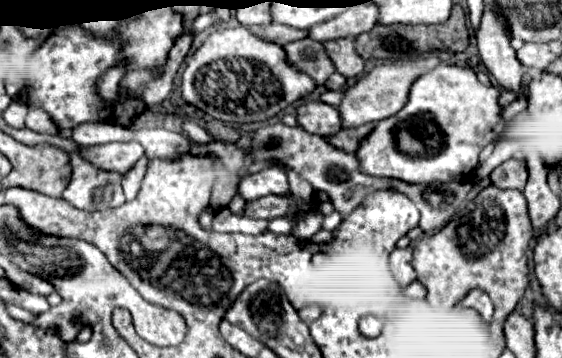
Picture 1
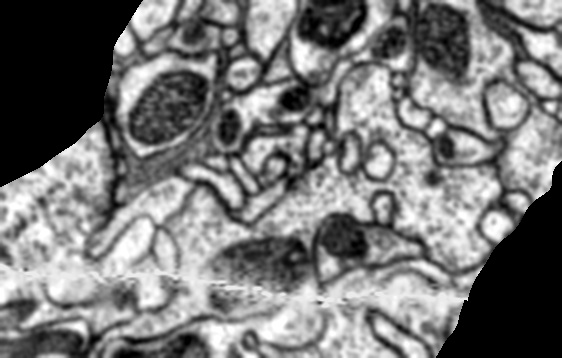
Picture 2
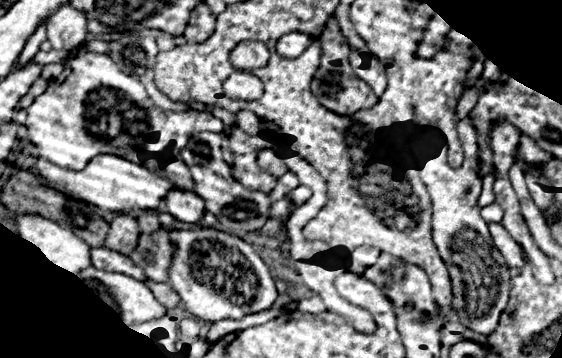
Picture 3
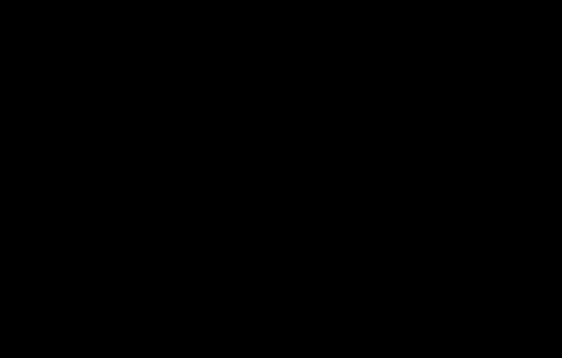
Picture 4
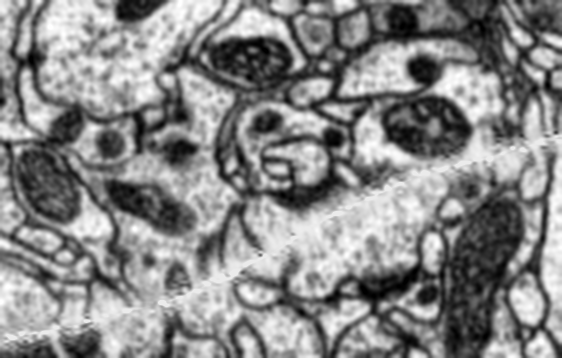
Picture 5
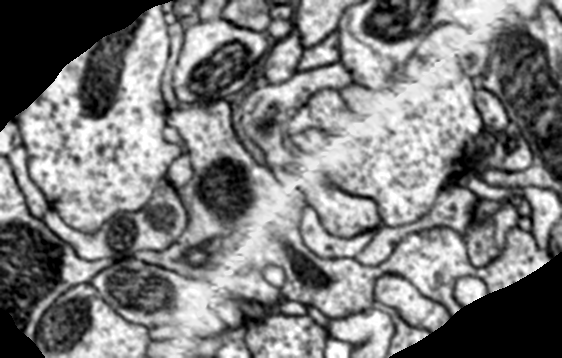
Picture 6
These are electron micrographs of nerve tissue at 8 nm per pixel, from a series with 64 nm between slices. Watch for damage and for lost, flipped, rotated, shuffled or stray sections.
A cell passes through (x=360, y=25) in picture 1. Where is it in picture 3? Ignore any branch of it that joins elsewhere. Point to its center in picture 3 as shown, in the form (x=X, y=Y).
(x=102, y=257)

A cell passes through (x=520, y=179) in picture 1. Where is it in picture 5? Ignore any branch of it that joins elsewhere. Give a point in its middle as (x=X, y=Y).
(x=533, y=184)

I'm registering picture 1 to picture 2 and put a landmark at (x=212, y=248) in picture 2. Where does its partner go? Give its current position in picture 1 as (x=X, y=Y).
(x=166, y=217)

